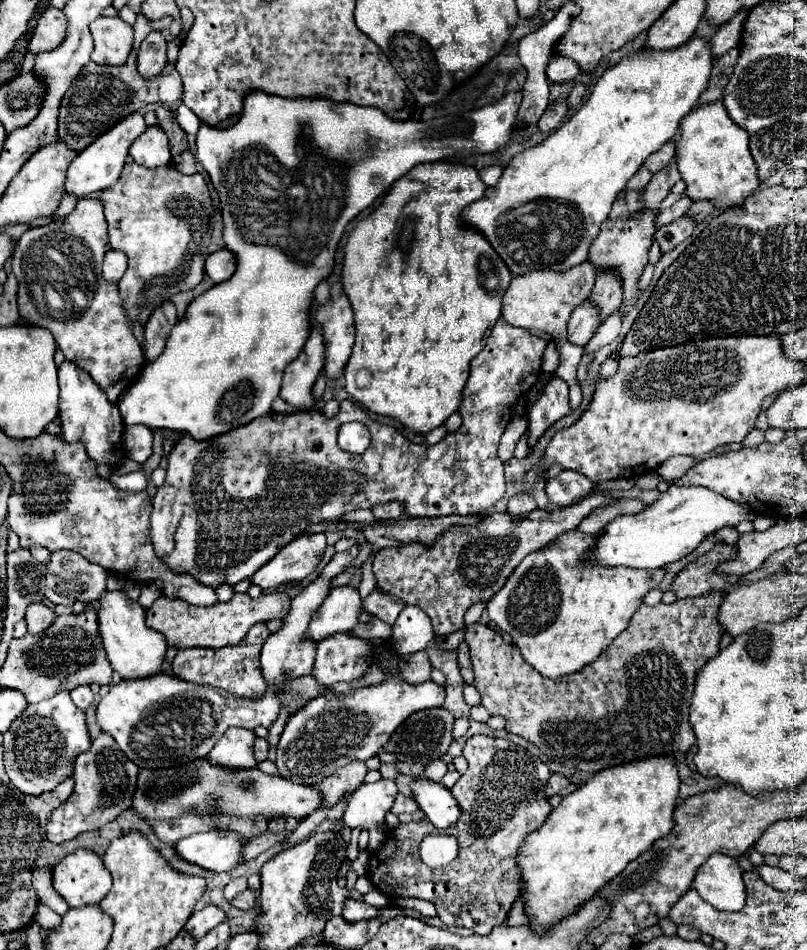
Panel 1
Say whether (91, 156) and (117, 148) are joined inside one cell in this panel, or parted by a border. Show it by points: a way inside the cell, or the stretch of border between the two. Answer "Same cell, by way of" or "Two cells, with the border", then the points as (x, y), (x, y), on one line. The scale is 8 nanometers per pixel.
Same cell, by way of (104, 154)

